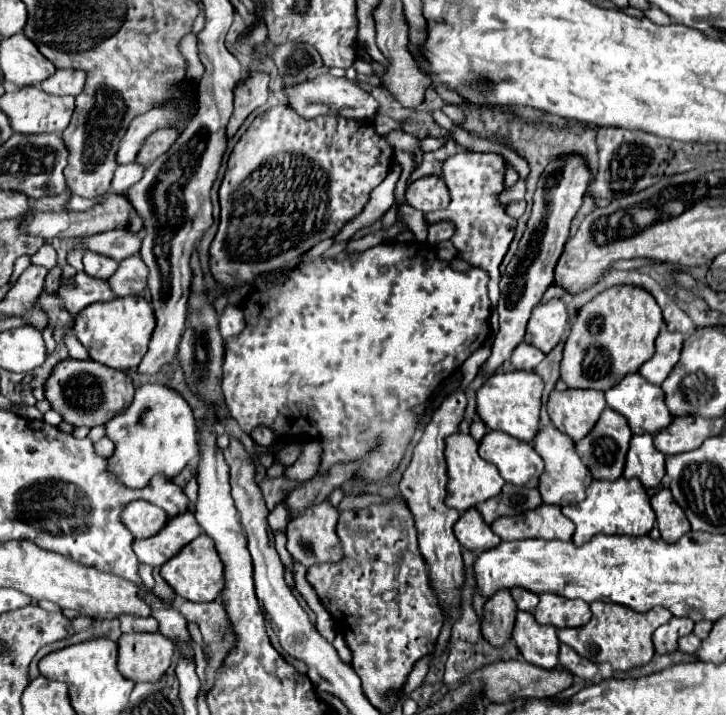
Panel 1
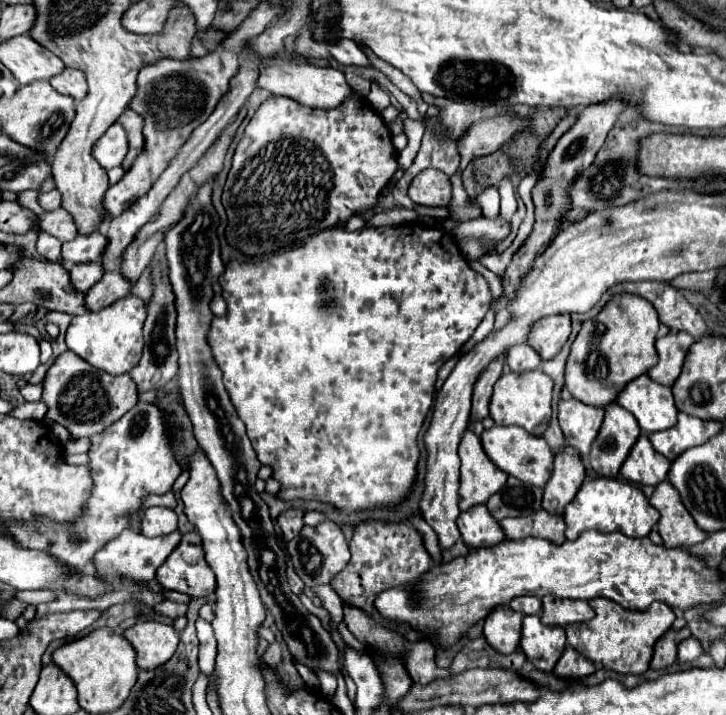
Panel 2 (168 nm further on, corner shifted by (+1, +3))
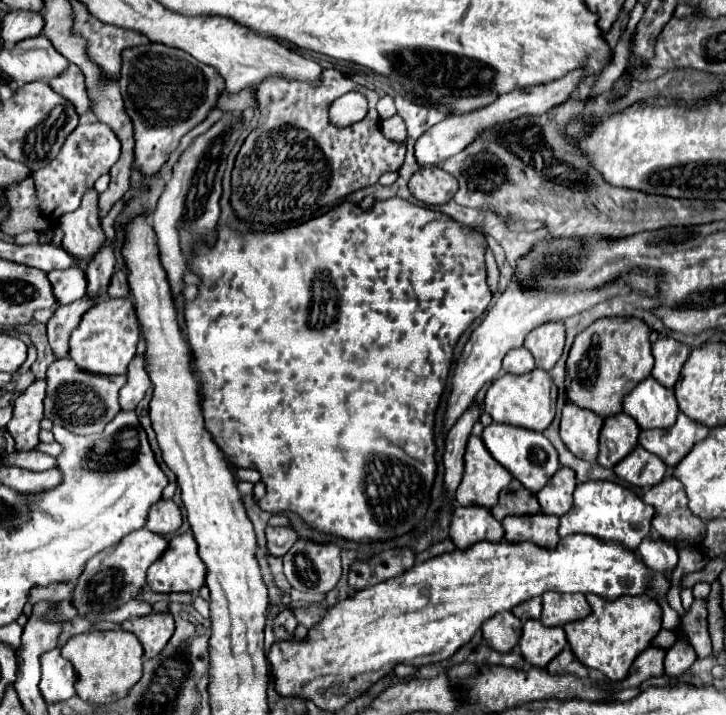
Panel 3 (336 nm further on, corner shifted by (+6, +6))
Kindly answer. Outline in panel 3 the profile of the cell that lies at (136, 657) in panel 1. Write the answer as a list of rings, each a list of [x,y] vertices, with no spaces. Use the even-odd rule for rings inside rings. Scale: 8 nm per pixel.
[[[151,612],[147,616],[121,622],[121,628],[133,632],[141,640],[145,648],[145,658],[153,658],[169,642],[169,636],[173,634],[173,624],[175,622],[169,612]]]

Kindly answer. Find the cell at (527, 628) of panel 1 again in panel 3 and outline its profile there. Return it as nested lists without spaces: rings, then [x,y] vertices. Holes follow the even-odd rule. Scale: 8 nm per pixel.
[[[527,620],[523,624],[519,650],[531,666],[545,668],[565,648],[565,644],[565,630],[561,626],[543,626],[541,620]]]

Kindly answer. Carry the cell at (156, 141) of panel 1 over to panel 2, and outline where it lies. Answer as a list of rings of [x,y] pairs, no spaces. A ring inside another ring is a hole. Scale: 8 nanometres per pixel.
[[[128,109],[128,111],[118,119],[118,123],[124,125],[124,129],[126,129],[126,133],[128,133],[128,141],[130,141],[128,155],[126,155],[126,159],[122,161],[122,167],[128,169],[128,167],[134,163],[134,159],[142,153],[144,143],[146,143],[146,139],[144,139],[144,117],[138,115],[138,113],[134,113],[132,109]]]

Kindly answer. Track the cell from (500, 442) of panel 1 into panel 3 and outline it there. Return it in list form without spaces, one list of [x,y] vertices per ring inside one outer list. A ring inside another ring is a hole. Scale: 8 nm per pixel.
[[[493,422],[491,426],[487,426],[483,430],[483,442],[485,442],[487,450],[491,452],[491,456],[501,466],[505,466],[513,474],[513,478],[517,478],[533,494],[539,492],[553,478],[553,474],[559,470],[557,450],[553,448],[553,444],[541,432],[525,430],[525,428],[511,426],[511,424]]]

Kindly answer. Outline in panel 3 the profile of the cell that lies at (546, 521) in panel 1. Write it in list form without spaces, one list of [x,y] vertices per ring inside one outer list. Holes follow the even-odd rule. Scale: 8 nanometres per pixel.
[[[545,514],[507,516],[503,520],[507,542],[533,542],[541,548],[555,548],[559,542],[559,518]]]

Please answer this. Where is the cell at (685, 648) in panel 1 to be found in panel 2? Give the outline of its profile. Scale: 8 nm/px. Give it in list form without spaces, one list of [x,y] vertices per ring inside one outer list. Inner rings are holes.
[[[688,637],[684,639],[680,645],[678,645],[678,661],[686,663],[686,661],[694,661],[698,655],[702,655],[702,645],[698,639],[694,637]]]

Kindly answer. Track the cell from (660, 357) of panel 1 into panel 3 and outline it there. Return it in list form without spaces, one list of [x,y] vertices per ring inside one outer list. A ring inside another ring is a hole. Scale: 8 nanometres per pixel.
[[[659,336],[657,342],[653,344],[653,356],[655,356],[653,378],[657,378],[657,382],[663,384],[665,388],[673,390],[689,354],[691,350],[683,342],[677,342],[669,336]]]

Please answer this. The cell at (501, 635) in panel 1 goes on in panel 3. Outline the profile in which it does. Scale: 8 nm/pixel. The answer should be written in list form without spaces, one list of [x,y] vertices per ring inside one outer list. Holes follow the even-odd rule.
[[[503,612],[483,624],[483,638],[497,652],[511,652],[521,638],[521,628],[523,622],[517,616]]]

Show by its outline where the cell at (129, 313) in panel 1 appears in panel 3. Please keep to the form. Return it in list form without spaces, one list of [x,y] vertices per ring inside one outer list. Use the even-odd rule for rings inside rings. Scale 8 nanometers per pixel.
[[[105,298],[99,304],[93,304],[89,312],[81,318],[79,326],[71,334],[71,350],[69,358],[85,372],[101,374],[101,376],[115,376],[127,374],[127,366],[135,356],[139,340],[139,324],[135,316],[135,308],[127,298]]]

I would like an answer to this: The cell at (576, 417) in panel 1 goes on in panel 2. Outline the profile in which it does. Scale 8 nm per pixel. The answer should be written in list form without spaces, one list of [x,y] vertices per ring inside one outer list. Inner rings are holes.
[[[562,399],[558,403],[558,423],[570,445],[578,449],[584,457],[590,451],[590,443],[594,441],[604,419],[602,407],[586,405],[578,399]]]

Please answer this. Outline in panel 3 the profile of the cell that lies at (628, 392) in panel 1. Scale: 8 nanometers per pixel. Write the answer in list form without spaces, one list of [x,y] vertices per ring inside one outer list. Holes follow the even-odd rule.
[[[651,376],[625,396],[623,412],[629,414],[641,430],[669,428],[675,424],[679,408],[673,390],[663,388]]]

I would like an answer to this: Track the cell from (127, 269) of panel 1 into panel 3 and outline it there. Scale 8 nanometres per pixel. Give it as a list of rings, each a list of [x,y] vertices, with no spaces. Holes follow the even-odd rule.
[[[81,298],[73,304],[67,304],[65,308],[57,308],[55,316],[47,322],[47,336],[51,350],[55,358],[67,358],[69,356],[69,336],[71,330],[79,324],[81,316],[95,304],[97,300]]]

